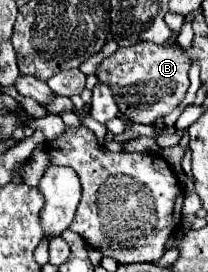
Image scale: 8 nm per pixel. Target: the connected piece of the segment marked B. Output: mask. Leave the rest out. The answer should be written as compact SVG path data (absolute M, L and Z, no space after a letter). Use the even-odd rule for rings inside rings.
M136 42L134 46L118 48L114 54L106 56L96 68L96 78L112 90L114 100L126 118L136 124L152 124L182 104L190 88L188 70L190 58L178 44Z

